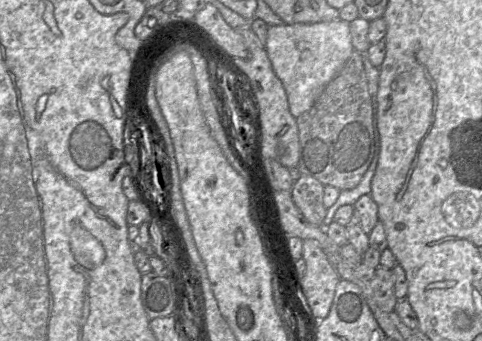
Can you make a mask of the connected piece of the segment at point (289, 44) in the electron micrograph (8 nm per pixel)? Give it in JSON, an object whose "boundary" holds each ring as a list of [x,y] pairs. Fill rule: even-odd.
{"boundary":[[[337,19],[310,24],[269,26],[265,50],[285,89],[289,111],[297,118],[313,106],[350,58],[354,48],[349,23]]]}

